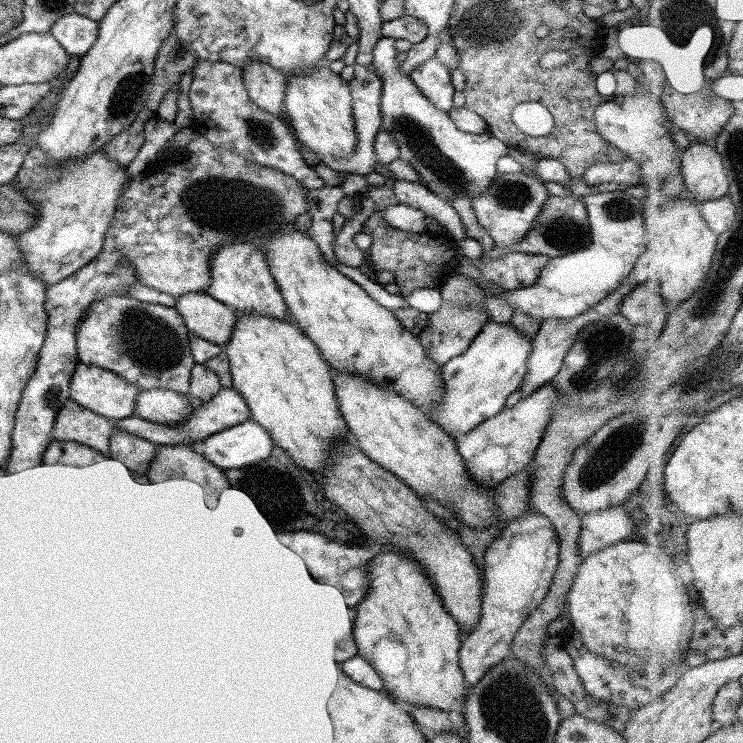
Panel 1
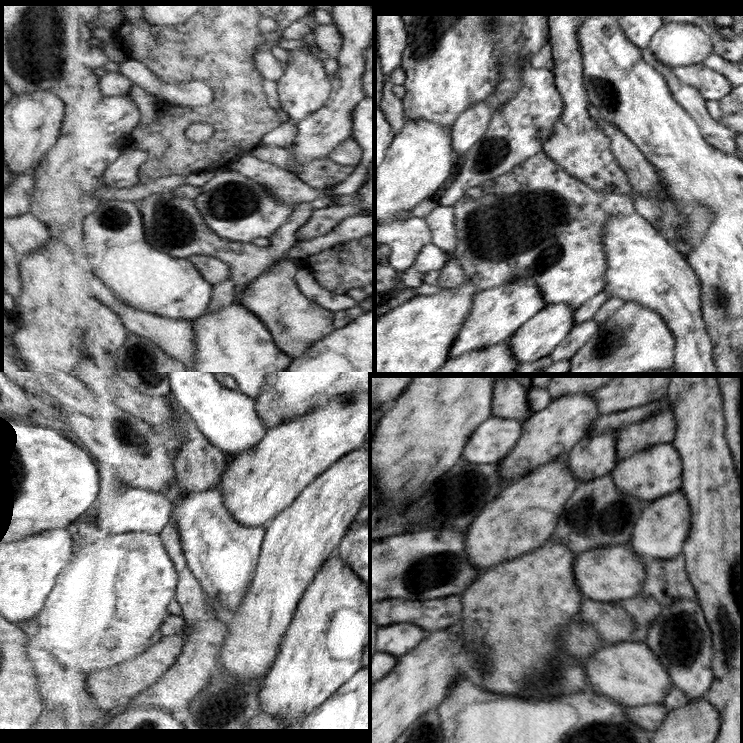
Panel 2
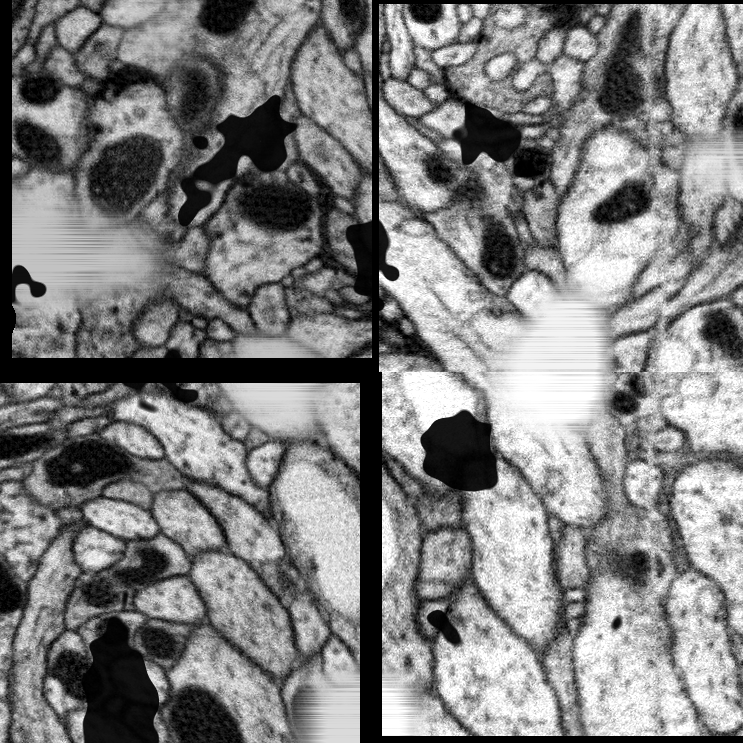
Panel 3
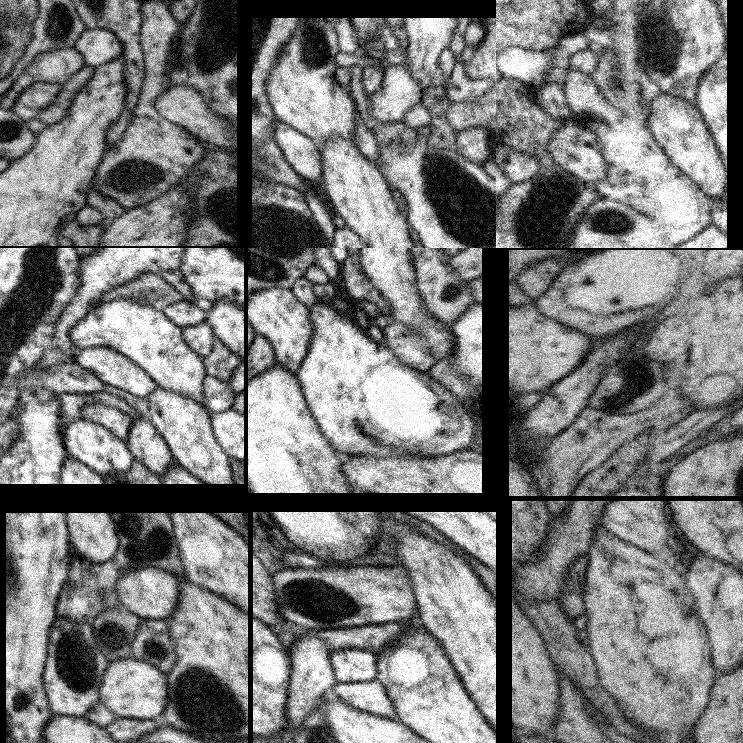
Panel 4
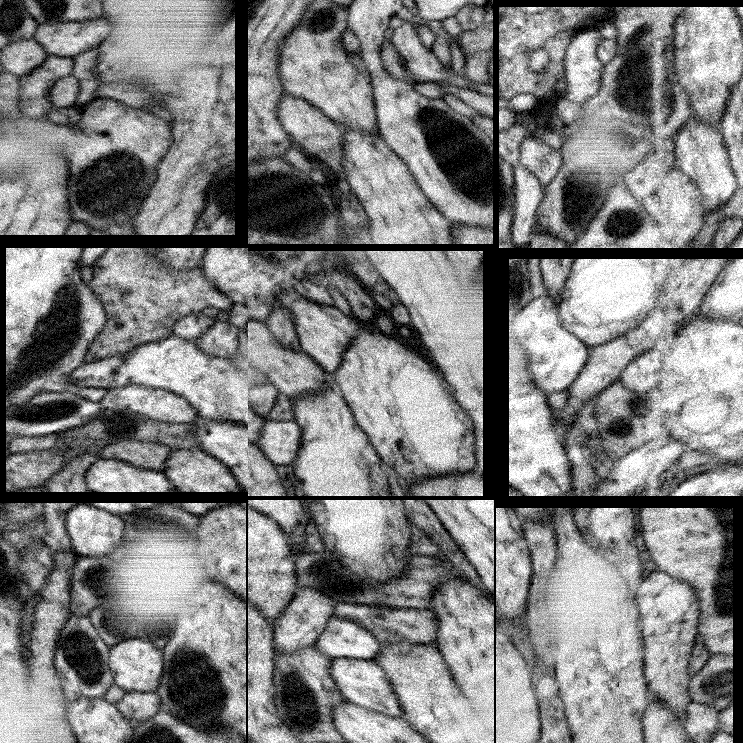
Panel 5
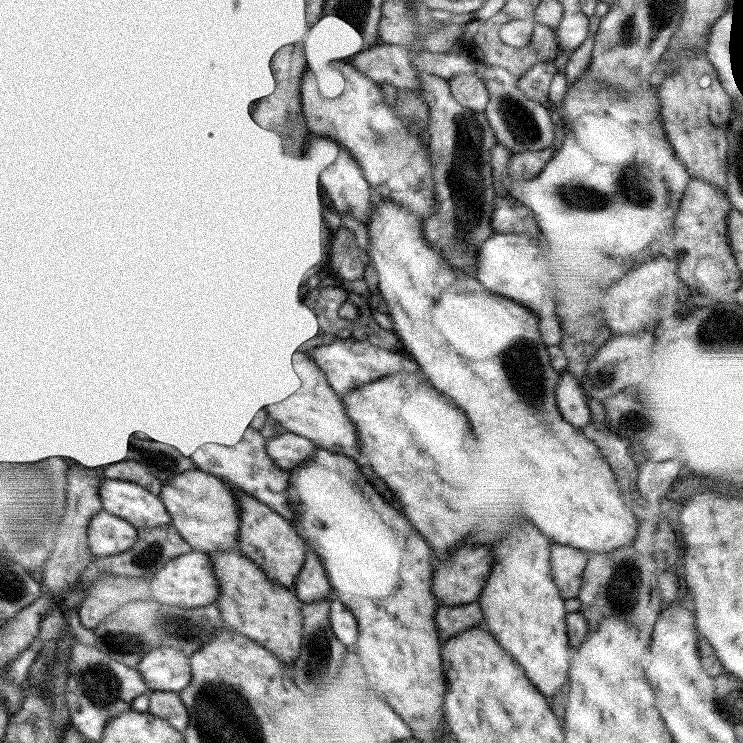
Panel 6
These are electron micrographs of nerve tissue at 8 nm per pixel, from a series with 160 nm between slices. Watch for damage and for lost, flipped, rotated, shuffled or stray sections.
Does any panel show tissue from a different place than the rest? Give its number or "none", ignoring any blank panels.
none

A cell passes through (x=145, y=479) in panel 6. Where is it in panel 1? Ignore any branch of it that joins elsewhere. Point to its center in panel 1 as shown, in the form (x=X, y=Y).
(x=75, y=425)

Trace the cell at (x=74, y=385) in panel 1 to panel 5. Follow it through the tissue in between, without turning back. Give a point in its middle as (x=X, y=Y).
(x=162, y=406)

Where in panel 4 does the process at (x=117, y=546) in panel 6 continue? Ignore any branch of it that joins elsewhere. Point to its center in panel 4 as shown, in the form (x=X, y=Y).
(x=91, y=530)

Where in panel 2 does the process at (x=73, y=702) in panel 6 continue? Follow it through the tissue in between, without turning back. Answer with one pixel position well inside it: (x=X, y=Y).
(x=682, y=644)

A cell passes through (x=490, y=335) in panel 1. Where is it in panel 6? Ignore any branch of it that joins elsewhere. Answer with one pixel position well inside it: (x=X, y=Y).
(x=511, y=264)

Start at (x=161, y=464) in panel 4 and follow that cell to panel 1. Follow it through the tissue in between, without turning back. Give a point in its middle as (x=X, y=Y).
(x=128, y=453)

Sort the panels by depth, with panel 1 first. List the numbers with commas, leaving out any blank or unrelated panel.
1, 2, 4, 5, 3, 6

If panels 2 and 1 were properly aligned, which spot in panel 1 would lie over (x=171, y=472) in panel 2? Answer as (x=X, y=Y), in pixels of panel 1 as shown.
(x=581, y=479)

